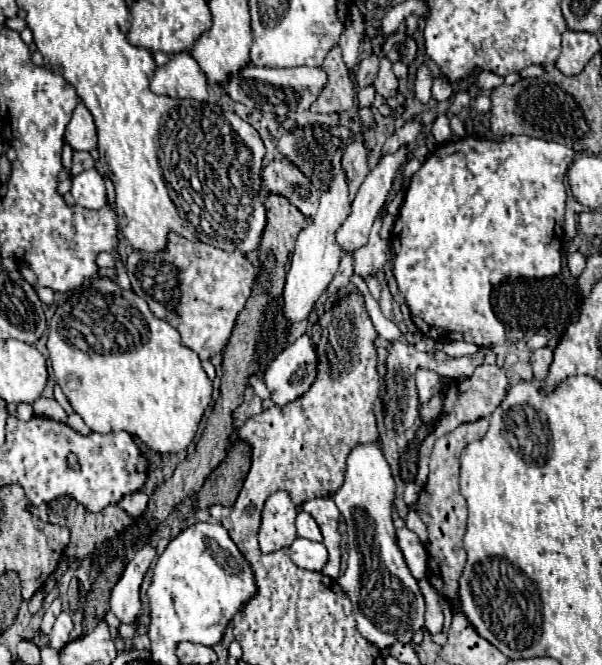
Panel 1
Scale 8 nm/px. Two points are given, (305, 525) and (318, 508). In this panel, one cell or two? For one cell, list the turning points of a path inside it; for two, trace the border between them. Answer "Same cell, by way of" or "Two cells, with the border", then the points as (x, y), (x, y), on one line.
Two cells, with the border (303, 510), (306, 513), (312, 515), (314, 521), (316, 521), (316, 523), (318, 524), (318, 527), (320, 528), (320, 531), (323, 535), (322, 542)

